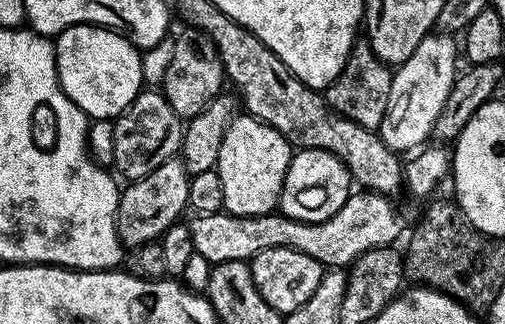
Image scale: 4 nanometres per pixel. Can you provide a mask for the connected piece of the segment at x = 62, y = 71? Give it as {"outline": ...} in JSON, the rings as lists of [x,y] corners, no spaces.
{"outline":[[[71,25],[62,31],[54,41],[56,46],[56,74],[62,91],[90,119],[115,119],[142,91],[145,84],[142,75],[142,53],[126,38],[112,29],[103,29],[101,25]]]}

